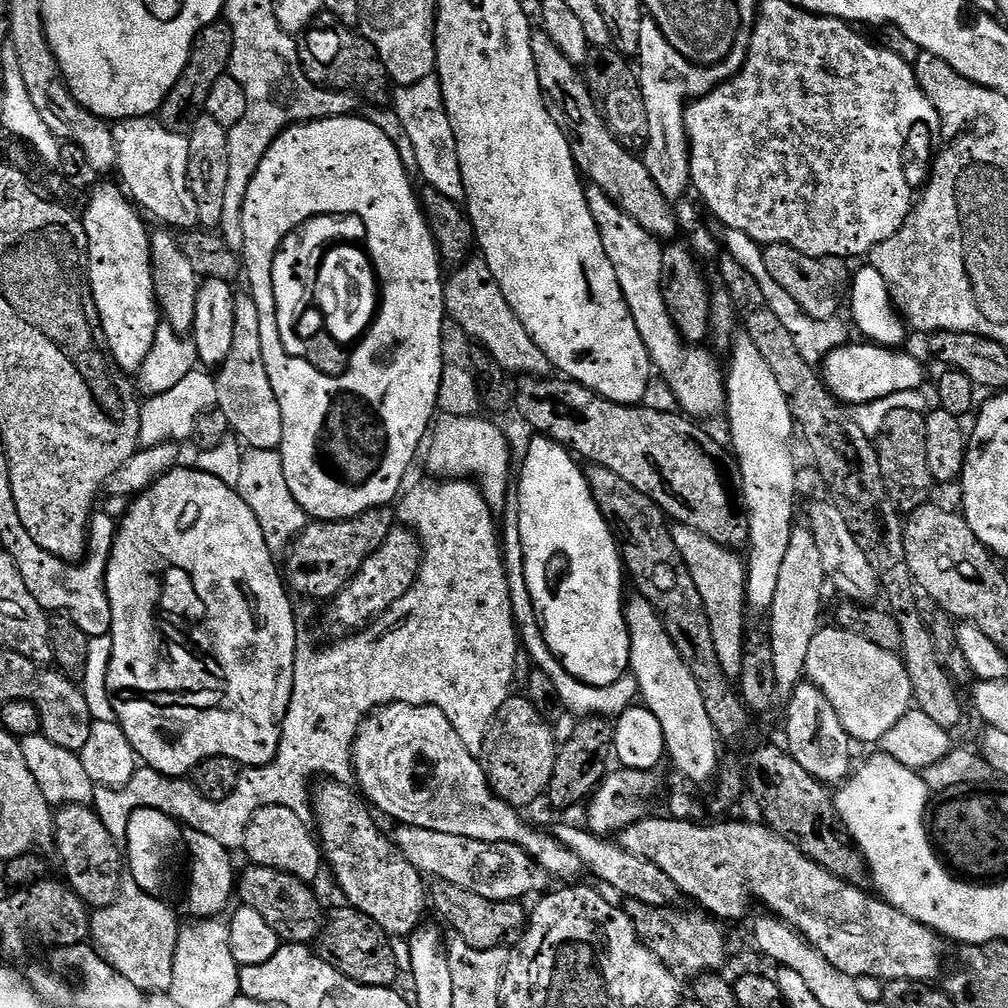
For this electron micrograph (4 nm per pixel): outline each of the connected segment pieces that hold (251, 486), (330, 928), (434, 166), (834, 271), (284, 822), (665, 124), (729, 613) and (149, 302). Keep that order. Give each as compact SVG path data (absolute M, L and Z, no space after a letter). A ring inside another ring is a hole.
M247 449L244 452L238 482L234 487L258 518L268 545L273 548L289 547L296 536L303 532L308 517L286 485L285 472L282 470L281 456L277 449Z
M343 906L336 913L327 917L326 923L320 929L320 935L315 941L315 951L334 970L338 970L346 978L371 988L390 988L397 982L396 975L400 968L396 965L396 952L392 949L393 937L389 936L378 922L374 922L357 908Z
M433 74L408 87L399 87L393 95L393 102L396 116L410 142L416 166L424 178L423 183L445 194L451 201L465 203L465 184L458 162L457 140L446 114L440 80Z
M770 244L764 248L766 270L774 277L774 282L798 302L798 306L810 318L831 320L837 315L840 303L845 303L850 292L849 261L843 256L811 256L802 254L802 250L794 250L794 246Z
M265 804L253 812L244 831L243 855L249 856L252 864L261 864L274 870L282 870L299 880L316 882L322 868L322 849L313 829L305 820L298 818L294 810L277 804Z
M645 18L642 22L638 75L648 115L648 145L642 150L642 159L650 178L654 178L654 186L662 190L669 202L676 202L684 191L689 191L692 182L688 161L688 128L684 125L685 111L693 100L707 96L719 84L731 80L734 72L728 66L706 68L682 58L682 54L678 54L678 50L666 42L666 34L662 34L657 24L651 18Z
M673 527L672 537L674 546L678 546L678 554L682 554L682 562L686 562L686 570L690 570L690 578L694 578L694 586L698 586L698 594L702 594L702 606L706 606L706 618L710 618L710 634L714 634L718 663L726 670L729 680L739 681L746 639L744 612L748 573L745 561L739 551L724 548L692 528Z
M119 183L116 184L98 185L88 200L88 209L82 215L88 243L88 285L92 287L92 297L100 315L100 329L104 331L108 355L114 358L124 373L136 374L146 362L150 346L154 346L156 331L162 326L162 317L157 308L154 278L151 276L150 228L144 225L145 217L126 195L125 189Z

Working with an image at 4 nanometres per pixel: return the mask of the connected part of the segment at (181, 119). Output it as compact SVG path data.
M223 18L215 20L196 35L186 70L182 70L178 82L174 82L170 94L166 94L160 107L158 119L163 128L174 134L188 135L189 125L198 122L198 118L205 115L206 98L210 98L210 89L213 88L214 82L218 82L218 78L222 78L228 72L233 50L234 34L228 21Z

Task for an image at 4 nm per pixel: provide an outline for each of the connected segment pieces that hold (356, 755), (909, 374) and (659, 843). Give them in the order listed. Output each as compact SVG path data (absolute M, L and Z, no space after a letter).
M388 704L384 708L378 708L363 724L360 725L360 731L356 733L356 740L352 743L352 766L354 769L354 780L358 785L359 791L365 800L377 813L385 812L392 820L397 820L397 825L418 826L422 830L438 830L438 834L458 834L462 838L474 838L478 842L490 842L491 844L514 844L520 848L528 856L536 861L539 867L553 877L561 876L561 881L572 882L579 872L582 872L582 865L578 854L574 854L566 846L562 846L562 842L558 842L555 836L547 831L539 832L536 828L531 828L526 821L523 820L521 813L510 807L502 798L498 798L492 792L492 787L488 785L488 779L484 773L483 763L474 754L470 754L470 750L466 750L466 746L462 742L462 738L458 738L458 730L456 726L450 722L450 718L446 718L446 714L442 714L442 710L438 710L433 704Z
M849 342L836 348L822 362L824 385L841 403L848 406L869 404L890 394L919 391L924 385L924 368L905 350L882 347L871 342Z
M645 818L637 824L632 824L619 833L618 843L630 854L638 854L642 858L646 858L650 862L654 862L654 866L658 866L658 870L662 870L662 874L670 877L670 882L674 882L674 886L685 897L689 896L703 911L713 915L721 922L729 922L728 920L740 920L748 912L748 903L751 902L752 896L756 900L761 900L765 904L767 911L771 915L784 920L791 928L795 928L805 940L810 942L810 946L814 950L818 950L818 954L822 954L822 958L826 958L826 962L830 962L830 966L834 966L842 974L847 976L869 976L883 982L890 980L923 980L925 982L935 981L936 975L940 972L940 967L944 964L944 948L941 937L932 928L927 928L922 922L918 922L914 918L910 918L906 914L902 914L902 910L898 910L894 906L887 904L885 900L877 898L875 895L867 896L863 891L863 887L847 884L844 880L839 880L834 874L830 874L822 866L818 866L809 856L804 856L802 850L798 850L798 846L794 846L794 842L790 842L784 836L779 836L773 832L767 824L757 822L757 824L747 824L744 820L732 820L729 824L696 824L695 819L678 820L675 818L667 818L668 820L652 820L653 818Z

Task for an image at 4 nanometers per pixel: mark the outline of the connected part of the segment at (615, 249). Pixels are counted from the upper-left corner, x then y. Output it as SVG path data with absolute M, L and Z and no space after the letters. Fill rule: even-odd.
M589 187L588 205L590 214L594 214L594 222L598 226L598 234L602 238L602 246L606 250L606 258L614 266L614 274L618 274L618 286L622 286L622 294L626 298L626 306L634 318L634 326L638 326L638 334L642 334L642 342L652 360L653 369L664 375L672 396L677 400L679 411L692 418L700 416L716 416L726 408L726 376L720 372L720 364L707 352L704 346L689 346L680 335L672 315L668 312L666 302L662 298L662 262L665 245L657 237L651 236L645 228L638 226L634 218L630 218L600 188Z

